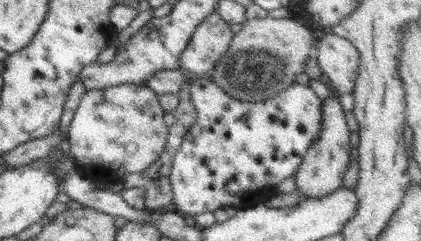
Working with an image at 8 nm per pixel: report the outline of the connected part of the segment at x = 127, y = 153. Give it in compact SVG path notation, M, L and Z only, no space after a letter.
M125 83L101 90L86 90L69 128L69 150L80 171L91 182L116 181L125 178L126 174L141 173L155 165L165 149L167 126L164 114L158 95L147 85Z

